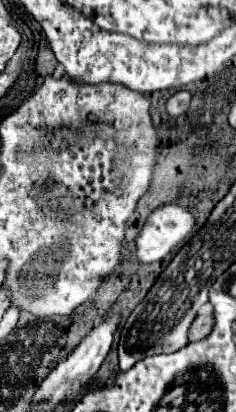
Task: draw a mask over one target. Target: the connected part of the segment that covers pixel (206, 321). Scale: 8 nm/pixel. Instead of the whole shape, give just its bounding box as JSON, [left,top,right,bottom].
[188,305,212,341]

